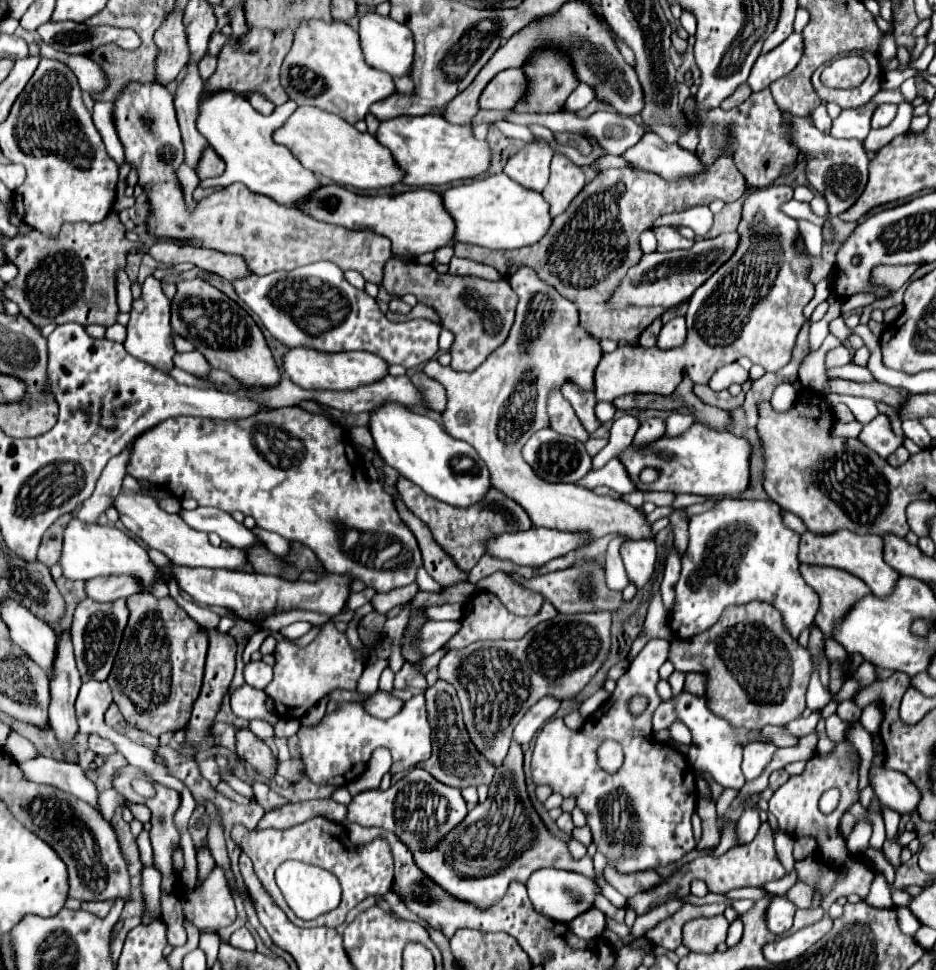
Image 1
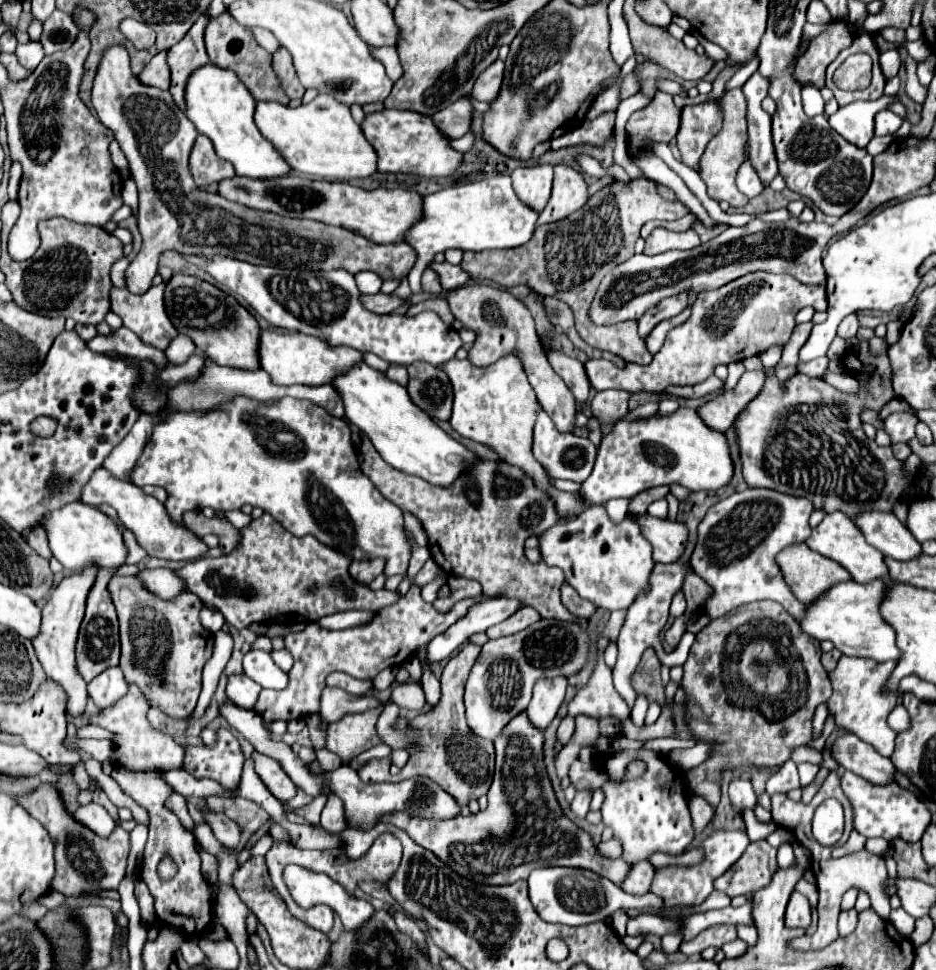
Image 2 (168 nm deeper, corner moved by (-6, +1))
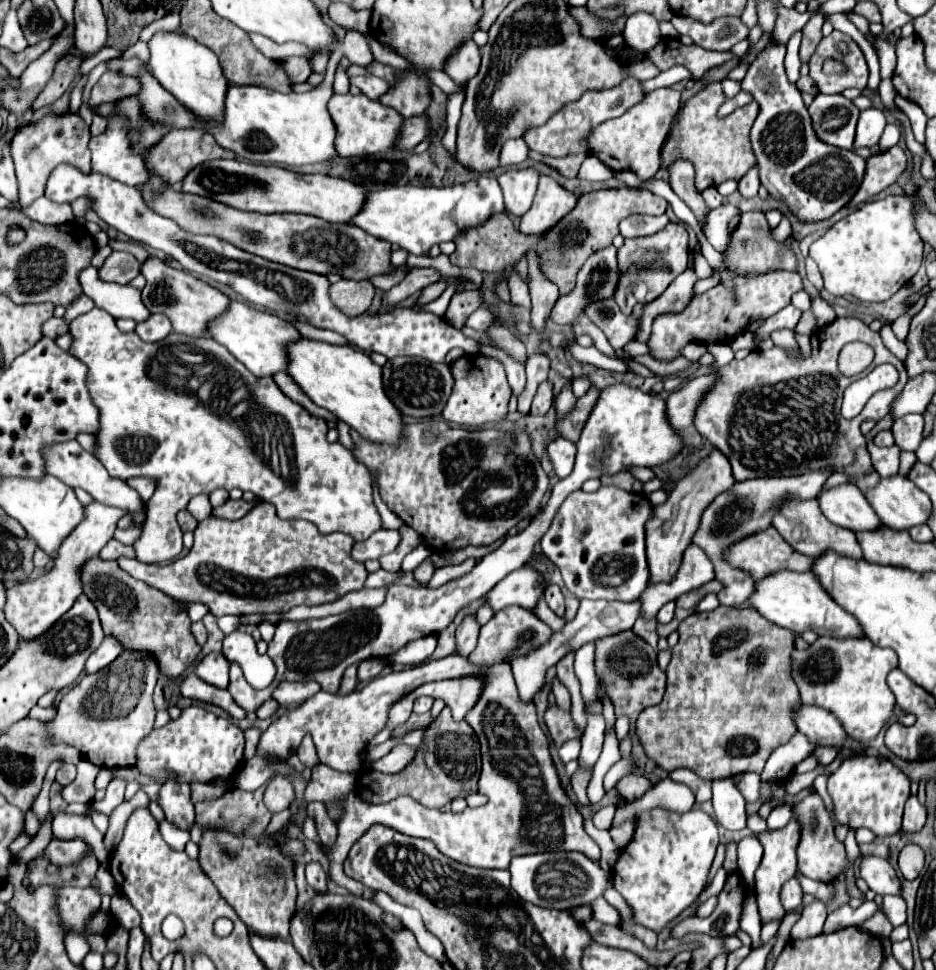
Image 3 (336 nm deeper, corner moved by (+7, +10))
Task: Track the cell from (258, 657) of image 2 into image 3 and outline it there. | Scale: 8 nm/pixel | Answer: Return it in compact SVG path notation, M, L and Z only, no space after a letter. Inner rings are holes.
M236 630L224 638L222 654L230 662L236 662L242 668L244 678L258 690L268 688L276 678L274 662L268 654L258 654L254 638L242 630Z

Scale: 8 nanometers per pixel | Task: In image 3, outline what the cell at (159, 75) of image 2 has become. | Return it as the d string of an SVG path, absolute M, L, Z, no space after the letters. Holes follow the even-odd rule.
M106 70L102 78L94 84L92 96L90 96L90 108L102 104L102 102L116 102L118 98L138 94L142 88L142 82L138 76L126 76L122 72Z

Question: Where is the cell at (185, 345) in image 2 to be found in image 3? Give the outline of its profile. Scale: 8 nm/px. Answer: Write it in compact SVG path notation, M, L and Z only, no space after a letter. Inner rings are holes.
M152 314L146 322L136 326L136 334L144 342L160 342L172 332L172 324L162 314Z

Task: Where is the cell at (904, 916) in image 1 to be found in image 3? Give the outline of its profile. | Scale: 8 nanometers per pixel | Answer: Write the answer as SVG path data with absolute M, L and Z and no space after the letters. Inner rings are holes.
M884 896L884 914L888 914L888 920L894 926L900 926L906 922L906 902L900 896Z

